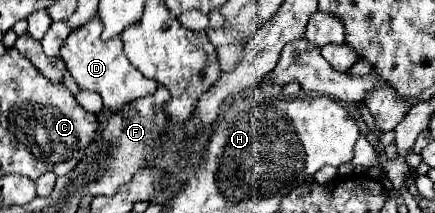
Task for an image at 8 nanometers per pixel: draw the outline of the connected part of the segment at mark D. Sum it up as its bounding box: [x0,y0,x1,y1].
[60,16,158,110]

